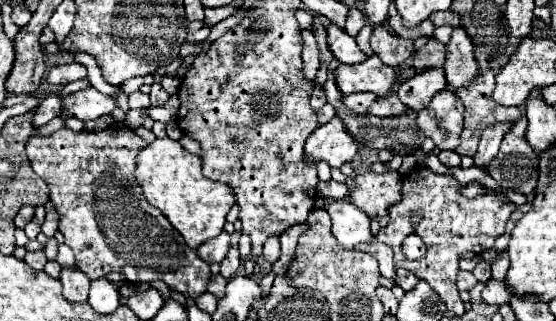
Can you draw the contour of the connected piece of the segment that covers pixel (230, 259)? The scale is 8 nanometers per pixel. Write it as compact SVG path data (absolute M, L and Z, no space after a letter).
M232 233L230 236L230 251L224 257L224 261L220 263L220 273L224 275L224 279L230 279L236 275L238 267L240 267L240 255L238 255L238 237L240 233Z

